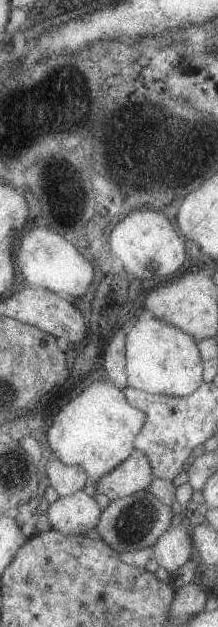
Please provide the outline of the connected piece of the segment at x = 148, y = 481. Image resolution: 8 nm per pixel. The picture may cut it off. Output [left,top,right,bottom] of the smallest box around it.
[98,448,157,500]

